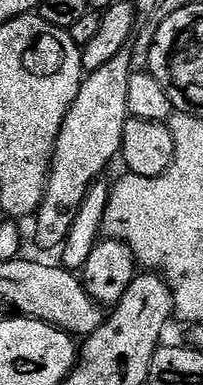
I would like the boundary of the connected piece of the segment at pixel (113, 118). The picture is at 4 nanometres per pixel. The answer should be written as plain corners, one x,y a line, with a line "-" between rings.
128,49
119,51
111,61
106,61
106,65
102,65
102,69
94,69
87,72
84,76
84,80
80,83
78,89
78,97
74,97
74,105
70,105
70,113
66,113
66,121
62,121
62,129
58,133
58,141
54,145
54,153
52,154
52,164
48,170
48,180
46,181
46,189
44,190
44,196
40,202
40,207
36,211
34,216
34,222
36,222
36,243
40,247
55,247
60,249
64,246
64,242
70,234
70,228
74,224
74,219
78,215
78,211
82,206
82,201
86,198
86,193
90,189
92,183
99,180
104,174
103,171
111,165
112,162
117,162
120,150
122,149
122,137
124,136
124,130
129,121
128,102
126,101
126,89
130,89
130,81
128,78
132,76
133,69
131,67
131,53

